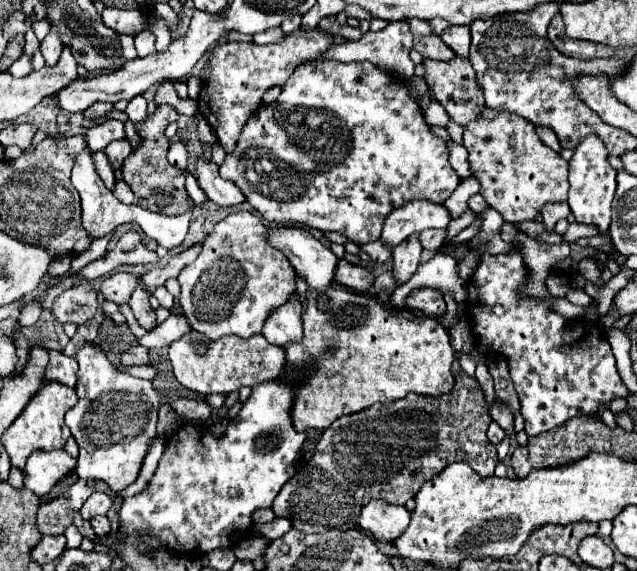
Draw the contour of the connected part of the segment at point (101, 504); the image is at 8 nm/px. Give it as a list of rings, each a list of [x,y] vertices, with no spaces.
[[[95,492],[93,496],[89,496],[89,500],[85,500],[83,508],[81,508],[81,516],[85,520],[97,516],[97,514],[107,514],[111,508],[111,496],[109,492]]]

